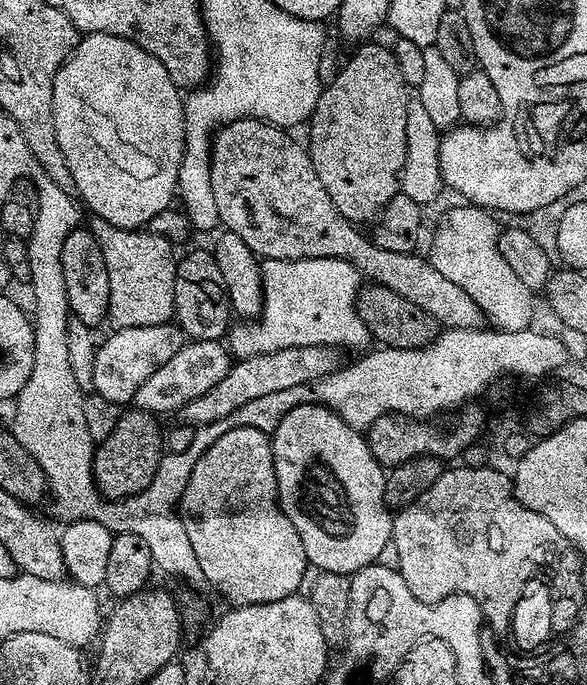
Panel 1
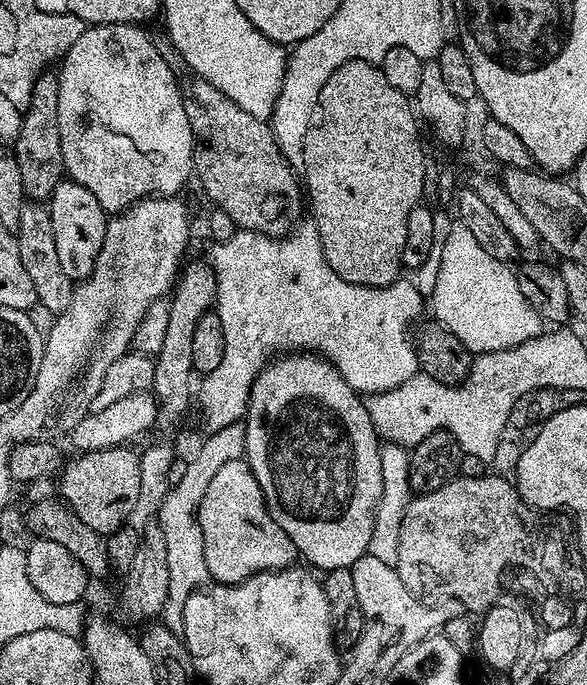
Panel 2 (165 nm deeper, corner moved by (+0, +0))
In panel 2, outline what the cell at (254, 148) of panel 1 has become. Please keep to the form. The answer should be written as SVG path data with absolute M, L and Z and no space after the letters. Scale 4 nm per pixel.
M153 33L151 37L155 49L165 59L166 66L170 66L171 73L180 84L183 110L190 121L194 143L194 170L209 198L234 220L239 229L250 229L252 232L265 233L267 236L287 235L301 219L299 216L302 202L304 203L304 190L295 169L282 155L279 145L273 138L271 127L265 121L247 114L216 86L198 75L186 58L179 53L167 33Z

